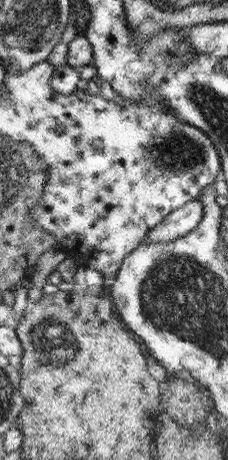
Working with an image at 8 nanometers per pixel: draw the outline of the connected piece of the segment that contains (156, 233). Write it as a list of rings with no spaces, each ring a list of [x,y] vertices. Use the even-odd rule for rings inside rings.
[[[201,198],[188,203],[167,216],[160,226],[156,226],[150,232],[147,239],[151,242],[174,242],[186,237],[202,222],[204,208],[206,208],[206,203]]]

